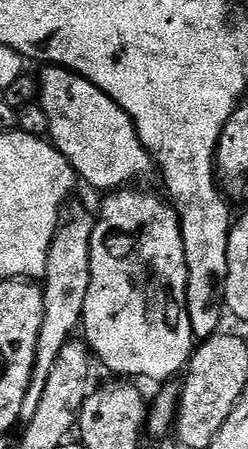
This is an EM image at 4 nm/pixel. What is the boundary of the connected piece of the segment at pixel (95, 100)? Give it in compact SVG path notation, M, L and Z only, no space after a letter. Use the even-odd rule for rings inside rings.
M48 66L43 69L44 73L39 73L38 79L40 81L40 99L38 103L46 110L46 118L50 118L50 130L48 136L50 137L51 143L56 145L58 149L72 164L72 168L75 169L79 179L84 180L92 188L101 188L101 193L108 194L113 190L123 189L132 179L140 180L148 171L153 171L154 161L152 156L144 148L144 143L140 140L140 135L136 129L136 124L126 114L126 110L122 110L122 106L118 106L113 102L109 96L102 91L94 82L90 82L86 77L79 76L76 72L71 72L69 68L62 68L59 66Z

